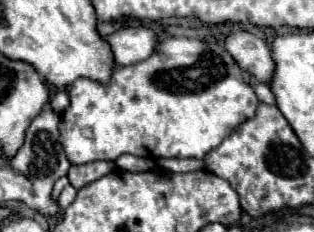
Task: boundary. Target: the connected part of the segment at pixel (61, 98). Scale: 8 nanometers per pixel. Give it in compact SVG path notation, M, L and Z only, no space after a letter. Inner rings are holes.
M64 90L64 92L58 92L56 96L52 96L50 98L50 106L52 106L52 110L56 114L62 114L68 108L68 92Z

